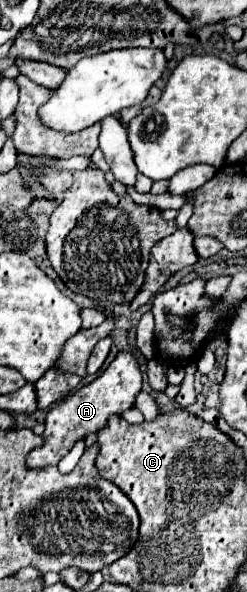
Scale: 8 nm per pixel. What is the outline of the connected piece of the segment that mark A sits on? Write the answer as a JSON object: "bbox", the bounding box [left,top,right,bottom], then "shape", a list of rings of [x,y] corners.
{"bbox":[27,351,141,469],"shape":[[[129,351],[117,353],[111,365],[91,383],[81,387],[79,391],[65,397],[61,403],[55,403],[45,419],[43,431],[43,445],[27,455],[27,467],[39,469],[47,465],[57,465],[61,457],[65,457],[73,445],[85,439],[91,433],[101,431],[107,425],[107,419],[113,415],[123,415],[127,409],[135,407],[137,393],[141,391],[141,371],[135,361],[135,355]]]}

